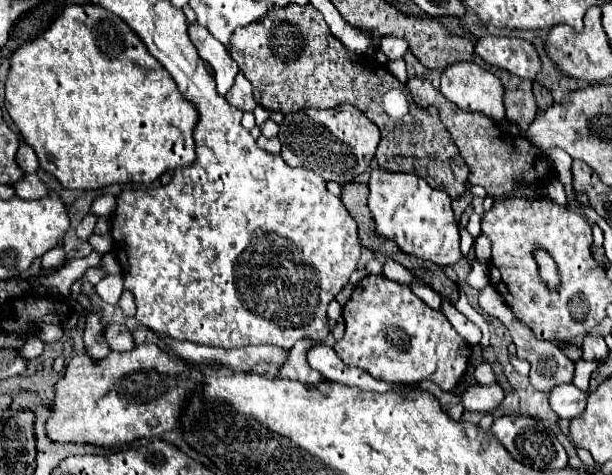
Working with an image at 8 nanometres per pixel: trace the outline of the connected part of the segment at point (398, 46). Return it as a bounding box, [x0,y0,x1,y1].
[380,35,408,63]

